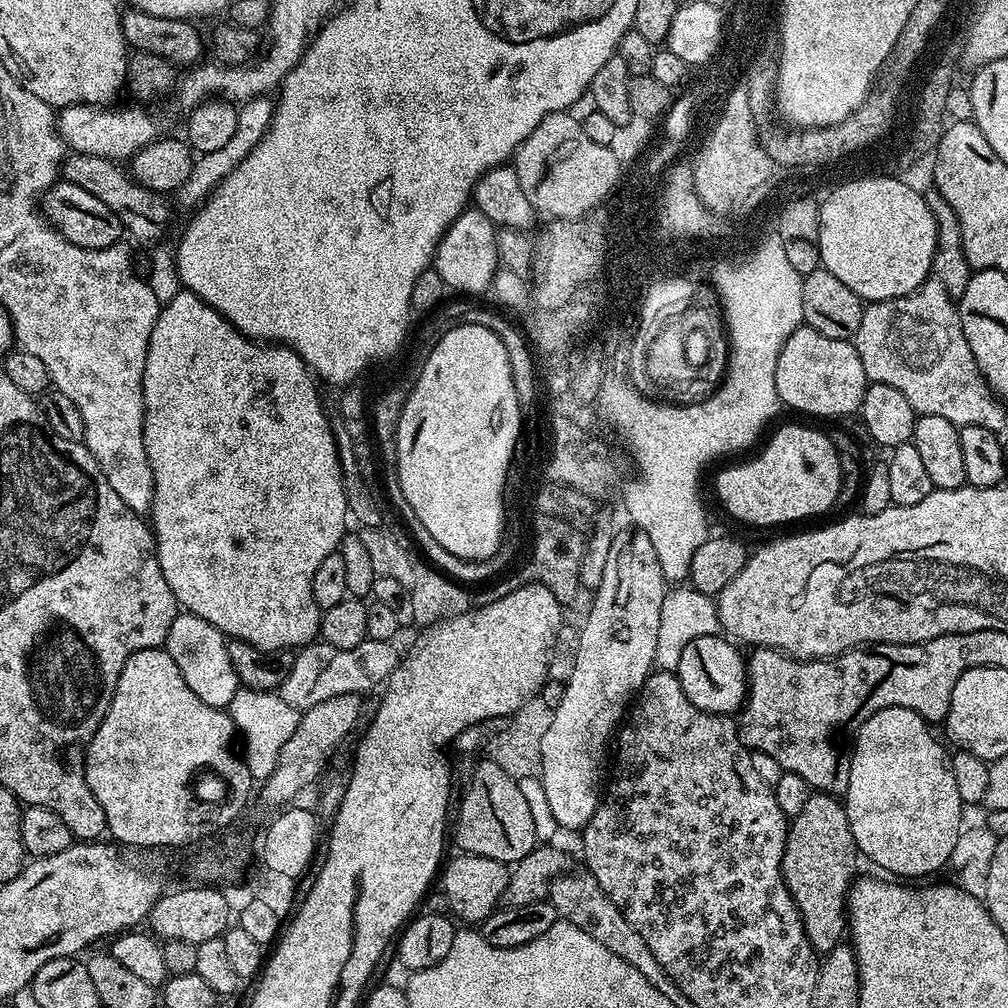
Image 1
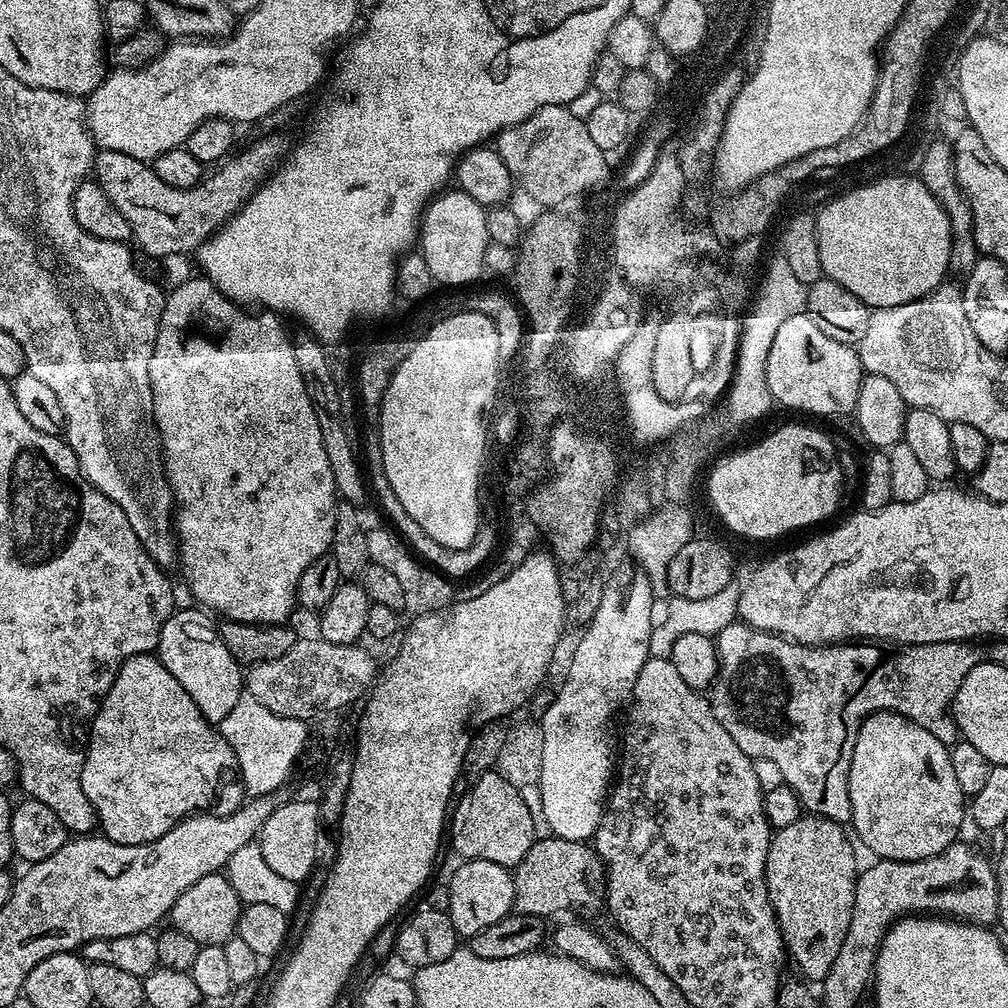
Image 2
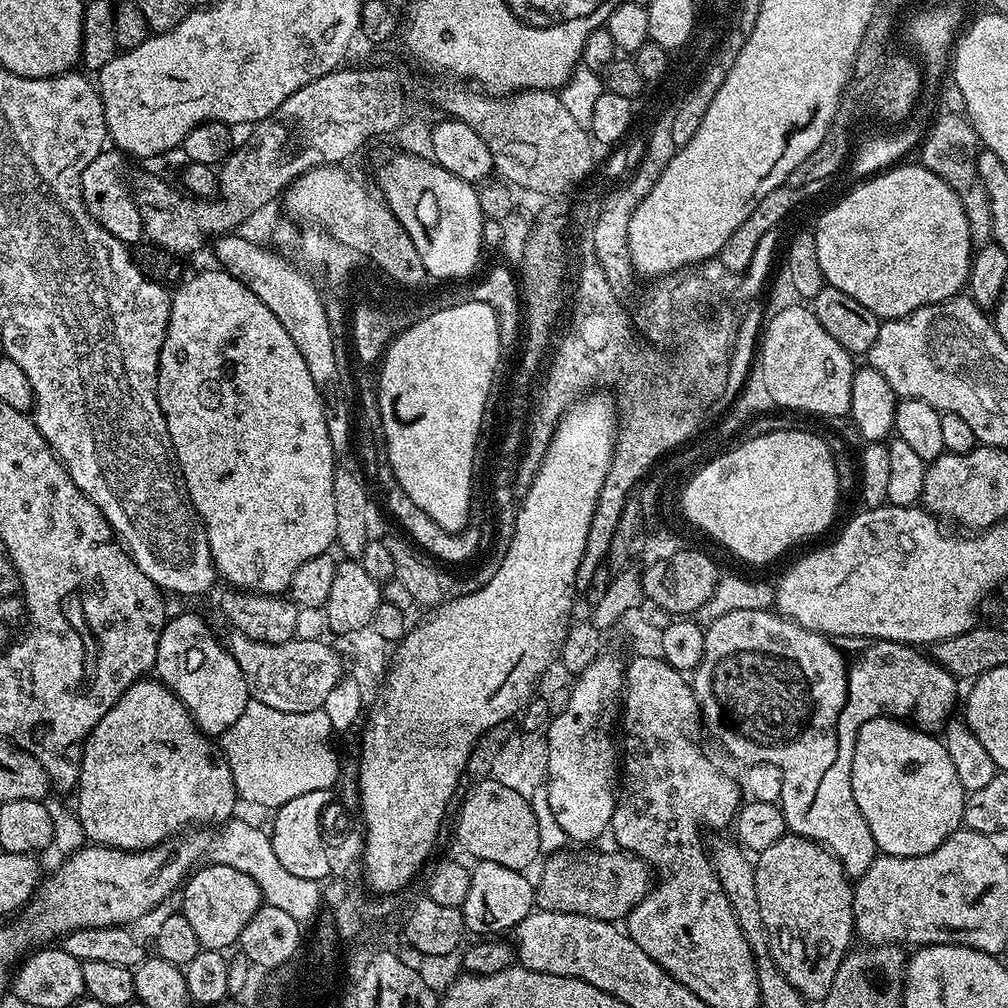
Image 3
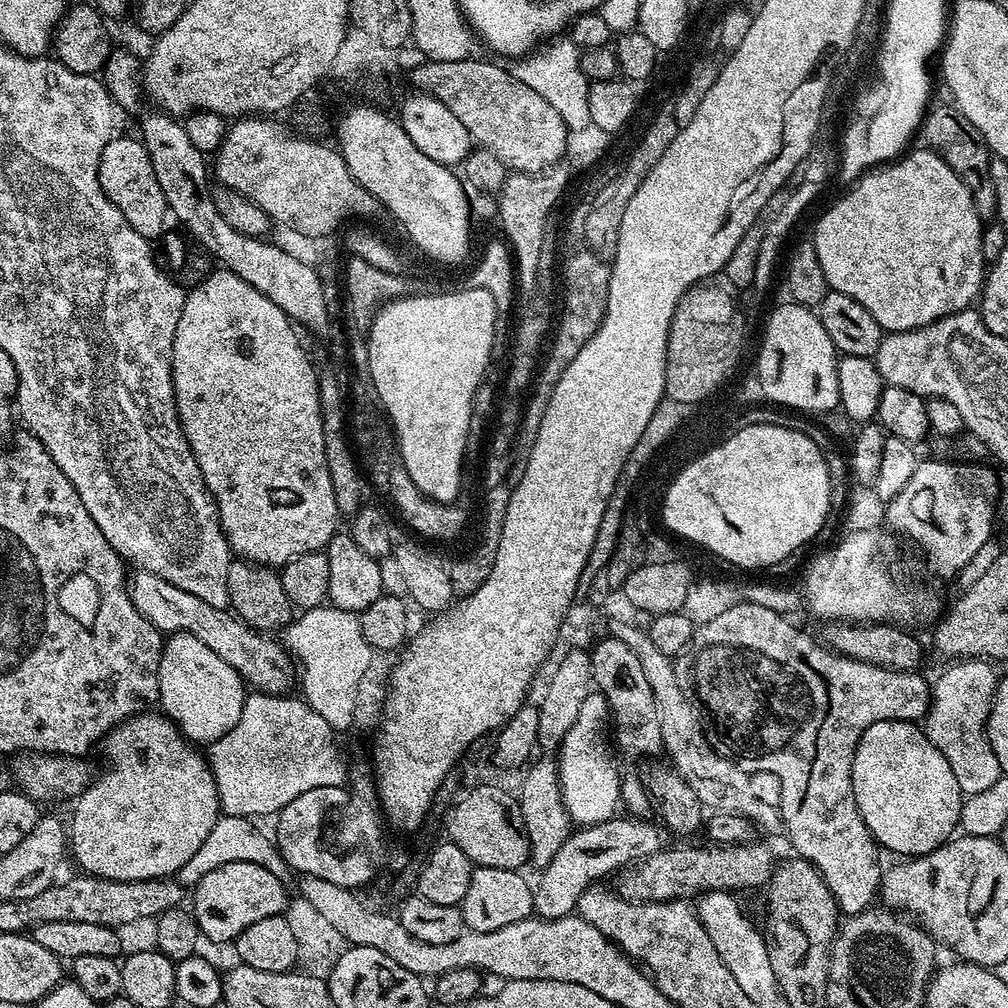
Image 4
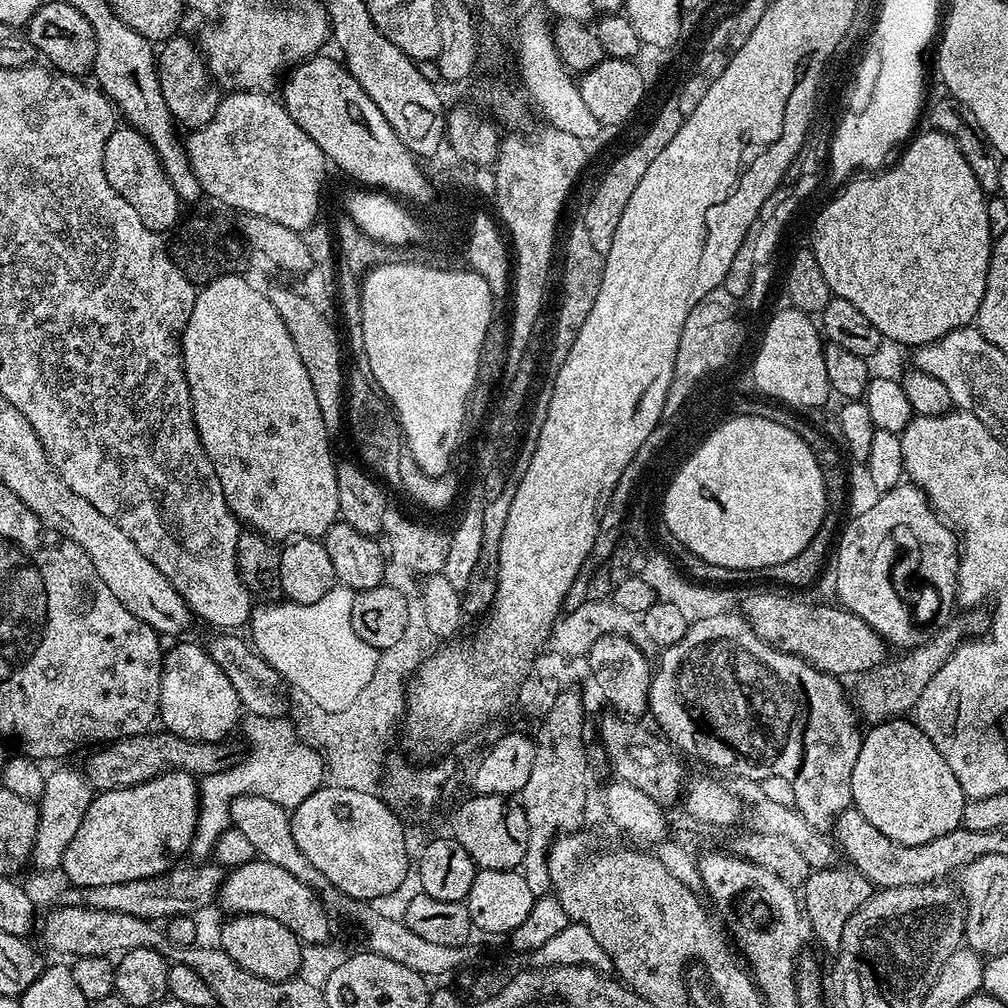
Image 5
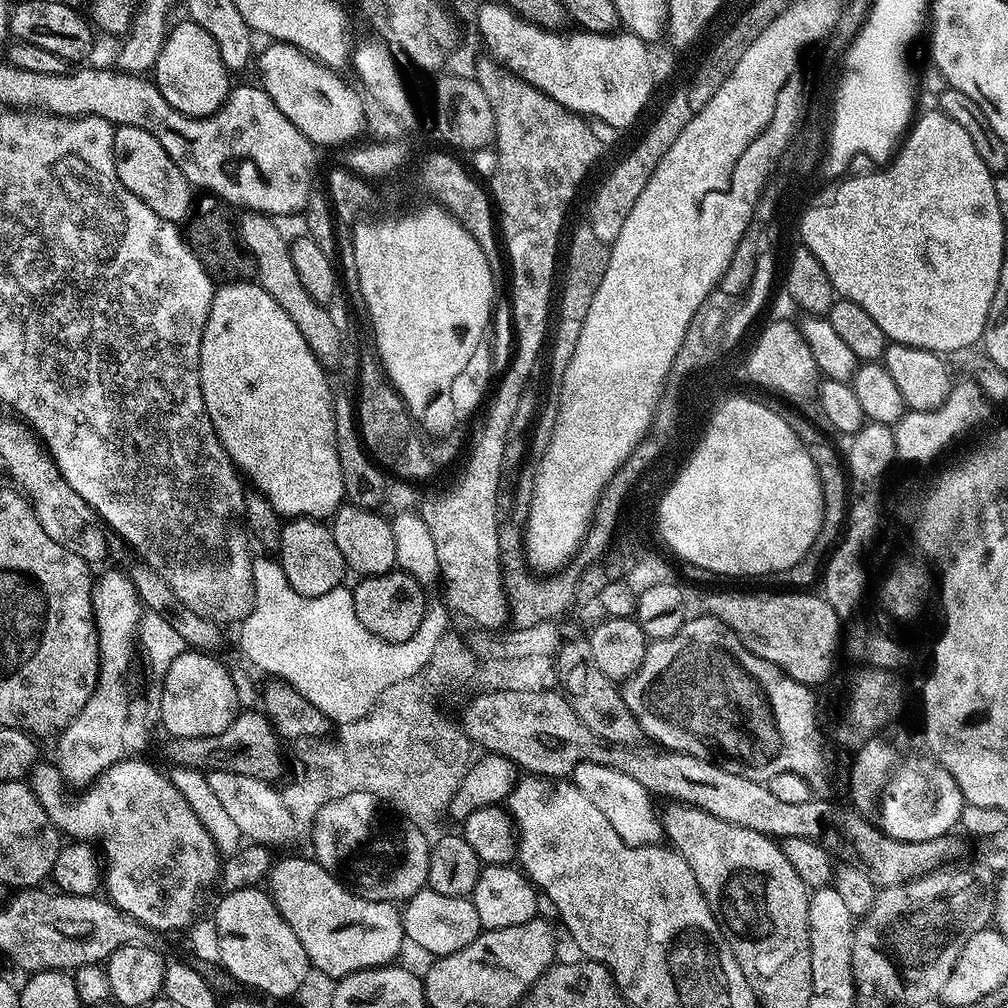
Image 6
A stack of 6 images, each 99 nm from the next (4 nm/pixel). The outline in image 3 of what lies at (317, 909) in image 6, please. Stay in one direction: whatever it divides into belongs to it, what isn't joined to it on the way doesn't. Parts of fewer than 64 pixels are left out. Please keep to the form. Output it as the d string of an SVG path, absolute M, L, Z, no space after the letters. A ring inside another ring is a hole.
M213 862L197 867L183 885L184 906L182 914L198 937L201 949L209 952L224 952L239 941L242 930L250 918L260 909L262 899L254 880L234 866Z

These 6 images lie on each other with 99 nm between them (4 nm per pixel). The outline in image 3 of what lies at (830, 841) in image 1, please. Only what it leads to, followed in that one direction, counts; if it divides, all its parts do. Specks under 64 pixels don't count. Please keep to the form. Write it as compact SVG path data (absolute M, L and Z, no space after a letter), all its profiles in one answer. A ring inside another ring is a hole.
M785 834L782 838L778 838L778 842L774 842L774 846L768 847L758 853L754 860L756 869L756 884L759 909L762 912L762 919L769 928L770 948L773 950L773 960L777 967L781 970L781 974L789 980L794 989L800 991L805 999L809 1002L822 1002L826 998L826 994L830 994L832 983L834 982L834 974L838 974L840 963L844 961L850 949L853 947L854 941L854 921L852 919L852 893L853 885L850 883L850 877L844 873L844 868L838 862L838 858L827 848L823 848L821 844L816 844L812 840L806 839L804 836L793 836Z

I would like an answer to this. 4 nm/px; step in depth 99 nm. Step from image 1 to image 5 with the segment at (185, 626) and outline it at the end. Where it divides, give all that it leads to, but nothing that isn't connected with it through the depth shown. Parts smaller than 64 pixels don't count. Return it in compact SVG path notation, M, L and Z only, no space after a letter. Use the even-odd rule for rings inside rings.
M176 644L164 654L164 669L162 670L162 694L160 695L159 723L175 736L198 742L214 742L215 744L227 741L232 727L239 725L242 720L242 707L238 694L230 684L230 679L222 672L218 663L208 653L207 647L196 644Z

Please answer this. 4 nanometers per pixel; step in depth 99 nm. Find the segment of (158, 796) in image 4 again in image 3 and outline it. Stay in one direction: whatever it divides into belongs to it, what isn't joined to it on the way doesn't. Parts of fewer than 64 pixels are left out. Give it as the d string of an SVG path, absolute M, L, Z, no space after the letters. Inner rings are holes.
M156 678L135 680L126 690L126 694L122 694L122 698L118 698L118 702L114 702L114 706L110 706L110 710L102 718L102 722L98 722L98 726L94 726L94 730L88 735L88 740L84 744L80 783L75 789L75 796L76 816L80 819L81 830L89 836L87 839L91 843L101 844L104 848L120 848L123 852L141 852L143 848L152 848L155 844L163 844L165 840L171 840L173 836L189 826L223 825L233 818L236 804L238 805L234 776L230 774L230 766L226 762L219 743L213 737L205 736L200 731L186 705Z

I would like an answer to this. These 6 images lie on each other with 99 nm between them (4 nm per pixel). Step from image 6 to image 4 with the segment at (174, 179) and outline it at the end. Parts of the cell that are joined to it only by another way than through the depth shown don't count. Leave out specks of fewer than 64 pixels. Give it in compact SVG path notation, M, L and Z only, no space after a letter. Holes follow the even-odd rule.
M113 135L106 150L102 150L102 158L98 162L100 189L122 212L122 218L138 234L142 234L142 238L152 242L156 235L157 239L165 231L164 216L168 212L168 204L164 201L162 186L158 186L158 178L154 178L154 166L150 166L150 154L146 154L143 143L139 139L131 140L120 135Z

